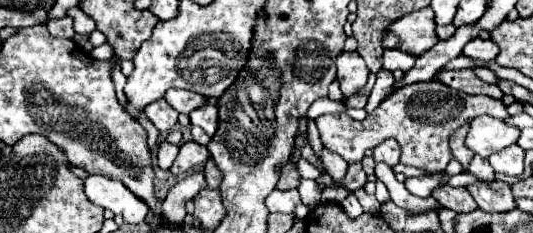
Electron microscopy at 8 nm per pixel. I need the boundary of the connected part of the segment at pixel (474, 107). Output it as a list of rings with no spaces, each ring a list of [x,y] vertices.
[[[425,81],[395,89],[363,121],[355,121],[347,113],[333,113],[317,117],[315,125],[319,129],[323,147],[329,149],[331,153],[341,155],[349,165],[359,163],[367,149],[377,147],[387,137],[393,137],[401,145],[403,165],[413,165],[425,171],[445,171],[447,163],[453,159],[449,149],[449,135],[479,115],[491,115],[501,121],[509,117],[505,103],[499,99],[483,95],[467,95],[463,91],[451,89],[441,81]]]

